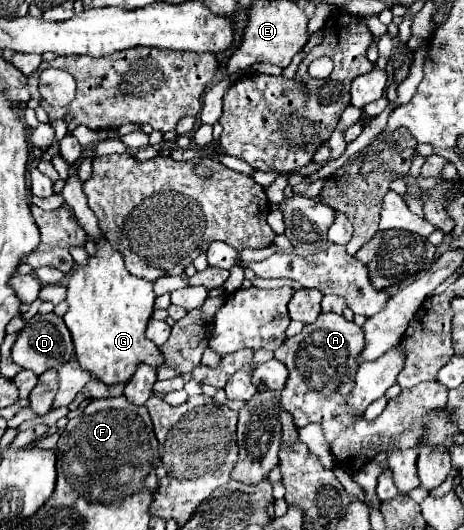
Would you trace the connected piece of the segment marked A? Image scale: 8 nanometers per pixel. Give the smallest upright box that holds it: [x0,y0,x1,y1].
[275,313,447,471]

